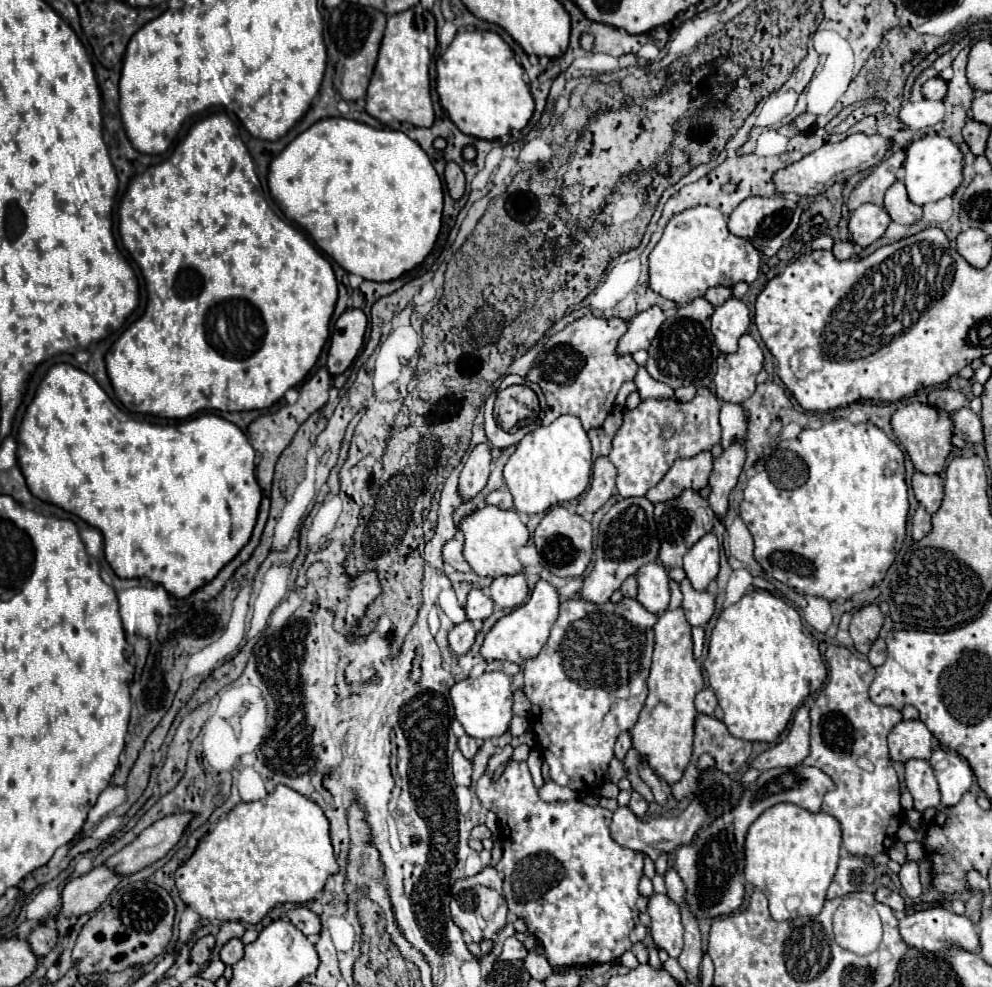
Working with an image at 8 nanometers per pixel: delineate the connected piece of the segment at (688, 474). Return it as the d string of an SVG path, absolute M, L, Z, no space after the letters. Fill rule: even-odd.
M701 452L693 458L677 460L671 466L671 470L663 476L663 480L647 492L647 500L653 504L667 502L671 498L677 498L687 488L699 492L701 488L707 486L711 468L713 468L711 452Z

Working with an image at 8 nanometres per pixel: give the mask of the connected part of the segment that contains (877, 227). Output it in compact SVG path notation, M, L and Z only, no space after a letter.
M863 204L851 214L849 232L853 236L853 242L865 248L885 234L889 222L891 218L881 206Z

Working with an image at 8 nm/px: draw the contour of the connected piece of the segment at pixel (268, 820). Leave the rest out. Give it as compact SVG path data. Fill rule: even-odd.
M279 784L271 794L267 794L263 800L257 800L257 802L241 802L235 806L235 810L231 810L227 814L225 820L219 820L217 826L213 828L213 832L209 832L197 846L195 854L183 864L179 866L177 874L175 874L175 882L177 882L177 890L179 890L179 896L181 900L193 908L195 912L199 912L201 918L207 918L209 922L213 920L221 920L221 922L227 922L227 920L239 920L239 922L247 922L247 924L257 924L275 904L285 904L285 902L291 902L291 904L307 904L311 900L315 900L317 894L321 894L325 882L329 876L337 874L339 872L339 864L335 860L335 854L333 854L333 846L331 846L331 836L329 836L329 820L325 816L325 812L321 810L321 806L317 806L313 800L305 798L303 794L297 794L293 788L287 788L283 784Z

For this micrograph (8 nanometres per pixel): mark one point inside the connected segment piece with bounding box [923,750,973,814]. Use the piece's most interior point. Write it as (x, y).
(954, 776)

